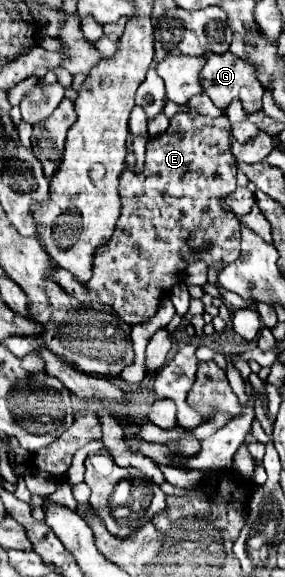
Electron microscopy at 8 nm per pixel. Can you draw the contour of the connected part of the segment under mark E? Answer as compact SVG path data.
M186 114L174 116L162 136L148 140L142 174L122 172L122 214L110 242L96 252L90 282L78 284L62 268L54 268L52 278L76 300L102 302L124 322L140 324L156 314L160 296L172 290L190 262L204 260L212 266L224 260L232 264L240 256L240 223L234 214L220 208L222 197L237 186L230 140L232 128L226 116L194 120Z

